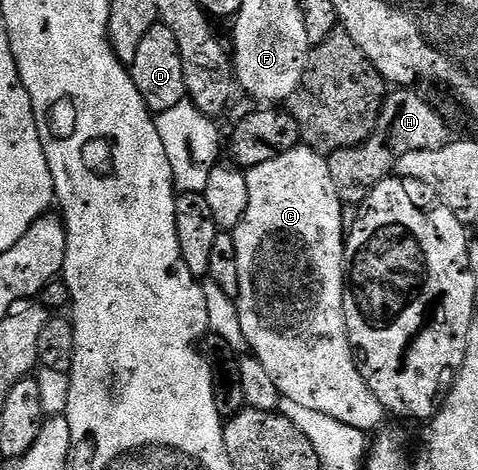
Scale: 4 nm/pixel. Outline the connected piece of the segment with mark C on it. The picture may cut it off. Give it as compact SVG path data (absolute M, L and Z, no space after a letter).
M298 146L287 150L287 154L279 154L279 158L271 158L271 162L263 162L259 166L245 172L247 178L247 214L239 226L232 229L235 242L235 258L239 262L239 290L235 297L239 326L243 330L243 338L251 353L267 372L274 386L281 391L284 399L299 402L299 406L307 406L307 410L317 410L319 414L327 414L327 418L335 418L347 426L361 429L369 434L382 427L381 419L386 419L387 413L380 402L371 394L361 377L361 369L355 359L353 345L349 343L349 331L345 325L343 314L343 298L345 297L345 238L347 235L347 216L341 213L343 197L335 190L335 182L331 182L331 170L328 159L313 148Z

